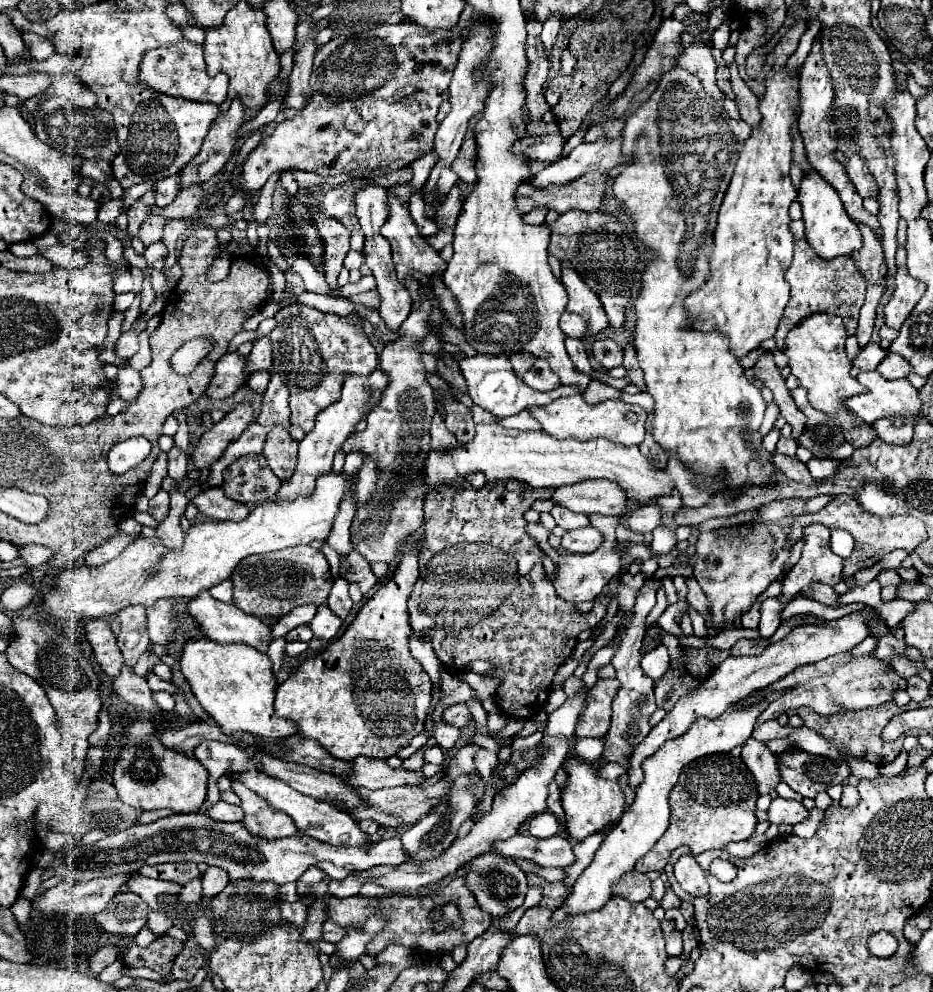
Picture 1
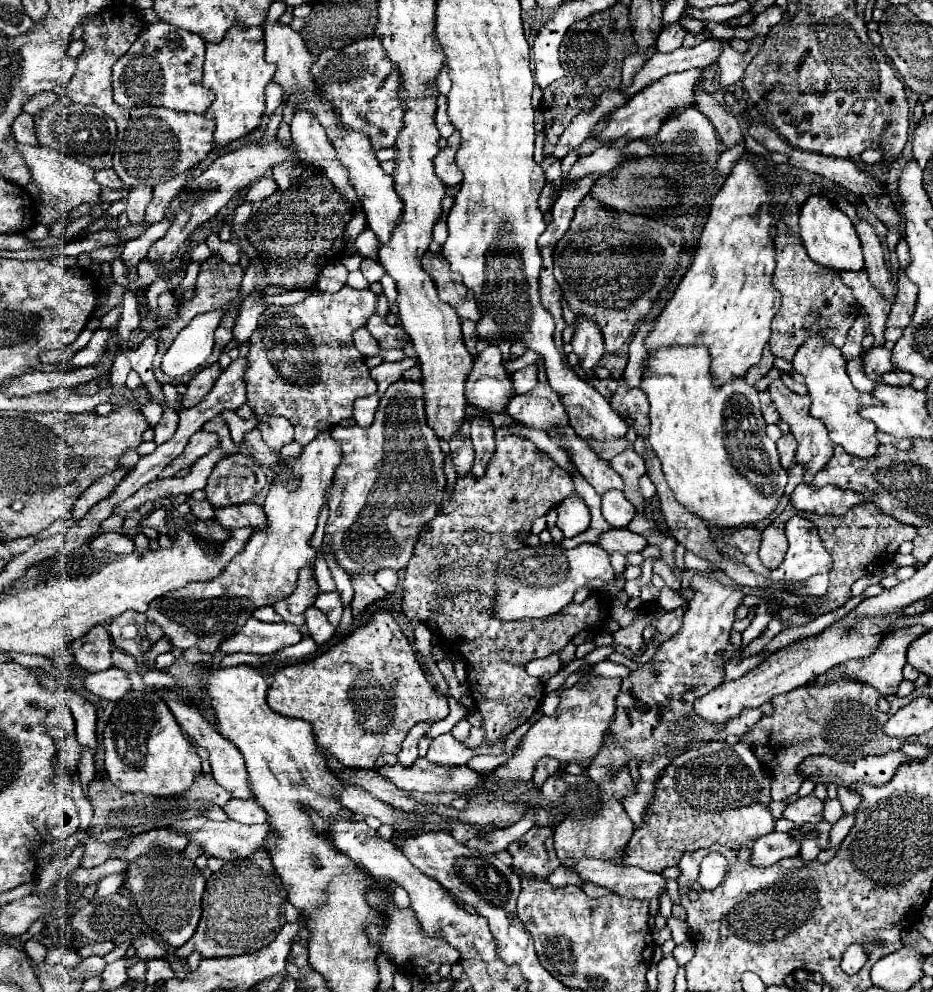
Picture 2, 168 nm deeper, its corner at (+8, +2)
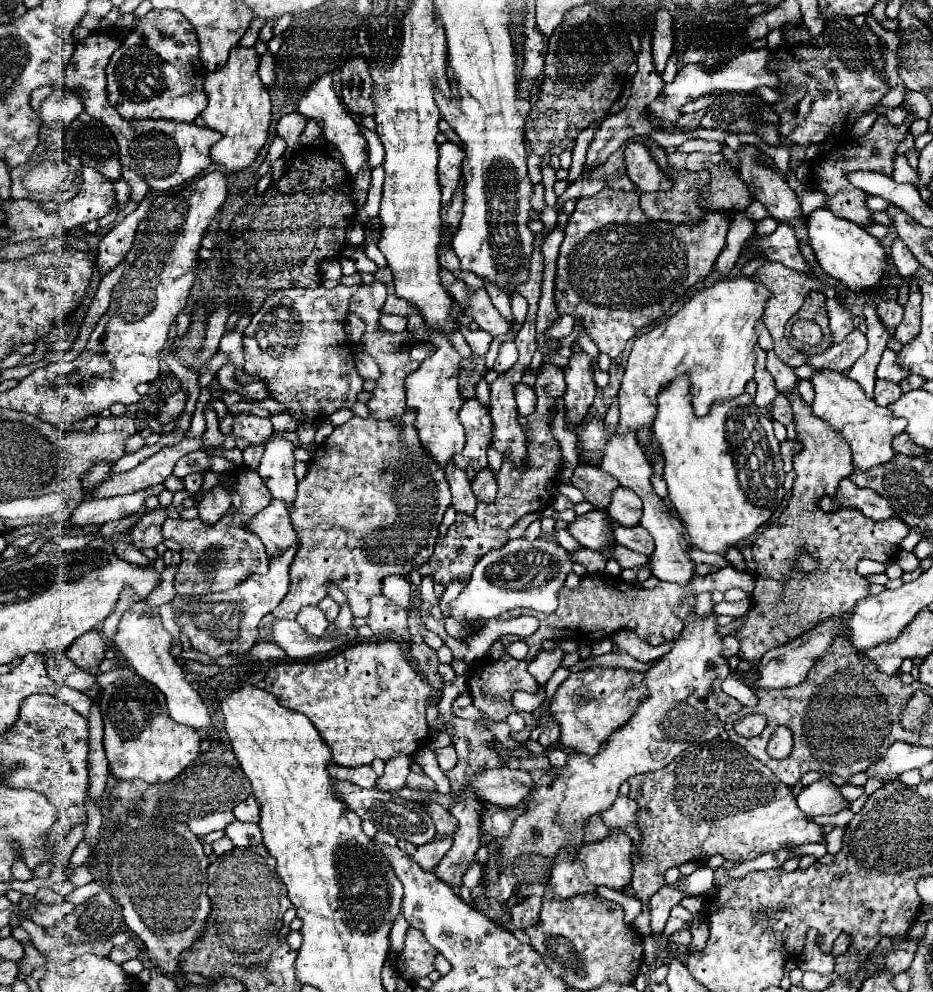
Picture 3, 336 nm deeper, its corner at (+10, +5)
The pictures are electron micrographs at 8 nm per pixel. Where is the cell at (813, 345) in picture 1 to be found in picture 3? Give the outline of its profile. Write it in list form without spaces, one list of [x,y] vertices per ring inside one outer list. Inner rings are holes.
[[[818,369],[810,383],[814,385],[814,401],[812,411],[816,417],[828,421],[834,429],[838,429],[846,443],[852,449],[852,463],[860,471],[866,471],[870,467],[876,467],[880,463],[888,463],[894,455],[894,449],[890,445],[892,437],[896,433],[902,433],[906,427],[906,419],[894,417],[888,407],[876,405],[872,399],[866,397],[862,387],[854,383],[846,373],[832,371],[832,369]]]

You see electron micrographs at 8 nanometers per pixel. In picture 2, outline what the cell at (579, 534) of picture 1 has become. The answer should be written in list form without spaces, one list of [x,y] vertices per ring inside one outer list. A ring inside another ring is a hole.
[[[612,528],[600,534],[600,548],[604,548],[606,552],[620,552],[620,554],[642,552],[646,544],[648,542],[644,536],[634,534],[628,528]]]

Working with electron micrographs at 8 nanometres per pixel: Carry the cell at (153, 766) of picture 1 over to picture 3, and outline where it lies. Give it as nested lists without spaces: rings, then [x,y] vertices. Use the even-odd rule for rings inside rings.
[[[138,675],[108,685],[100,695],[100,713],[104,719],[108,769],[120,781],[142,779],[146,783],[166,783],[200,757],[200,733],[174,723],[160,689]]]

